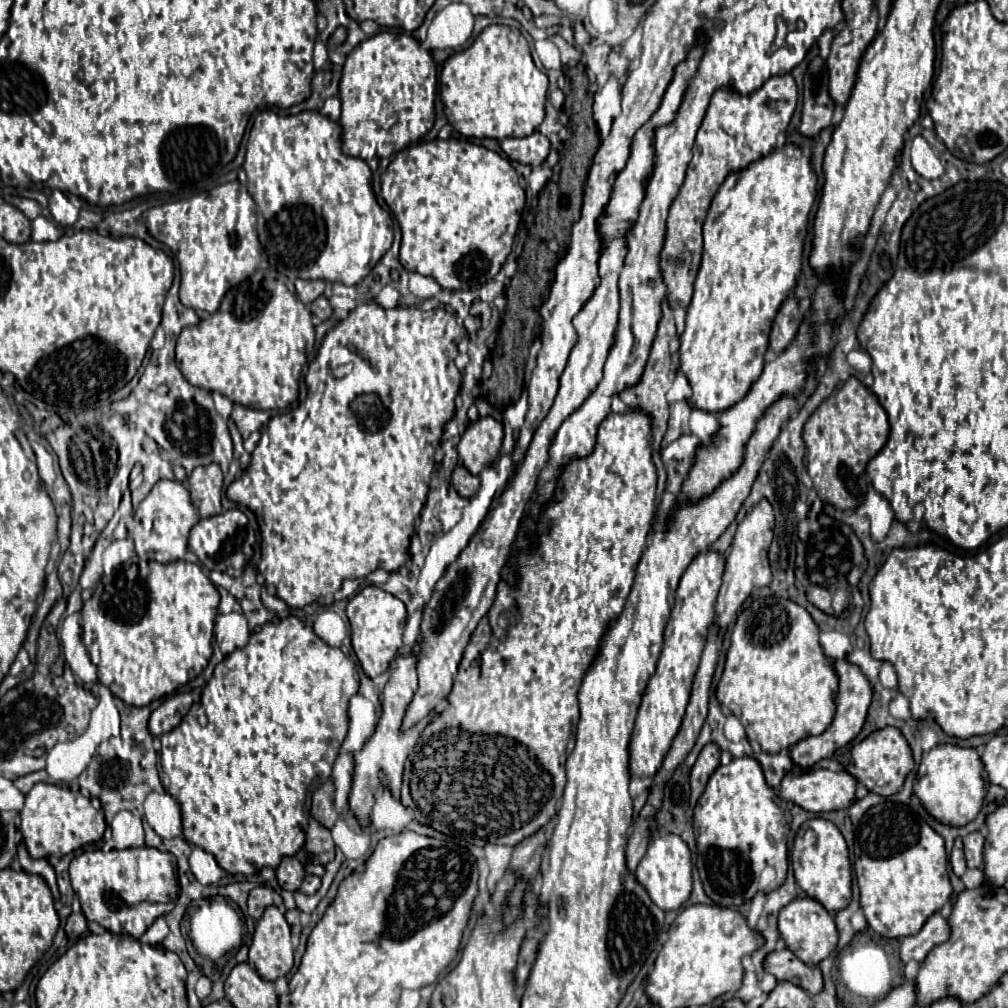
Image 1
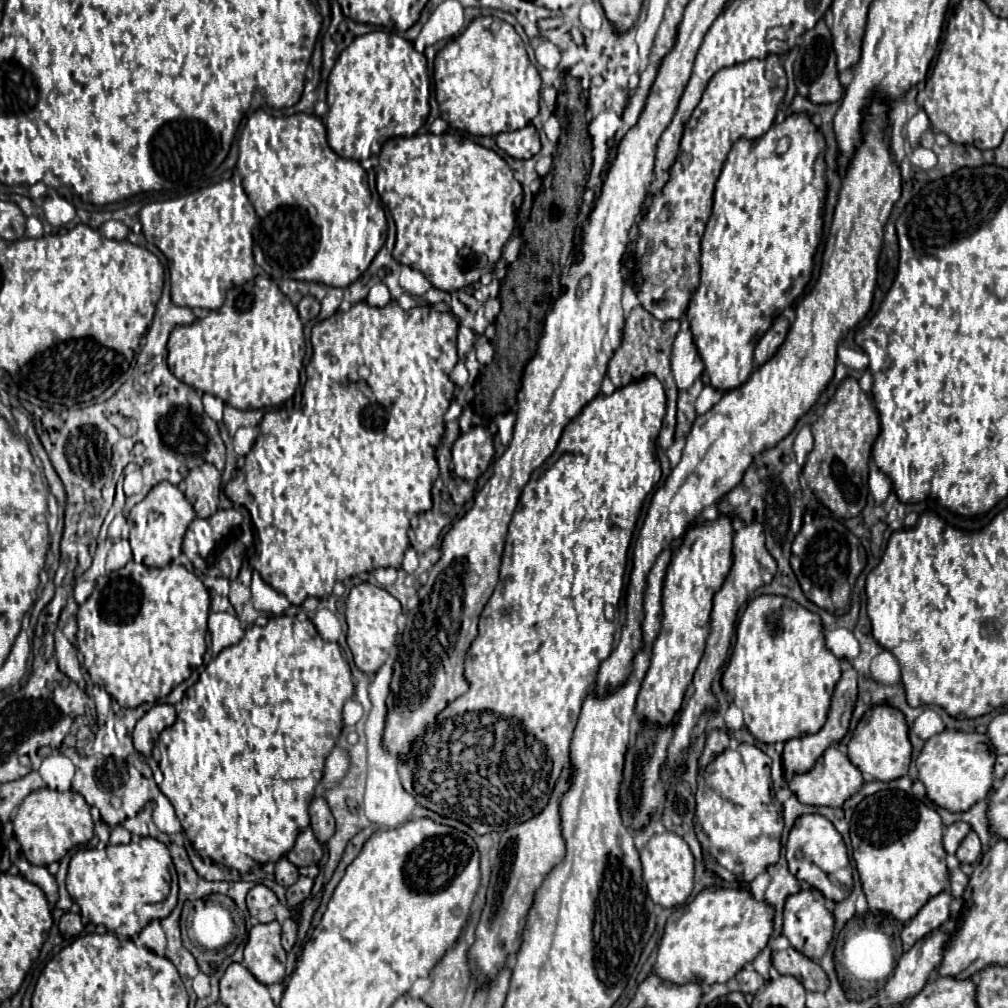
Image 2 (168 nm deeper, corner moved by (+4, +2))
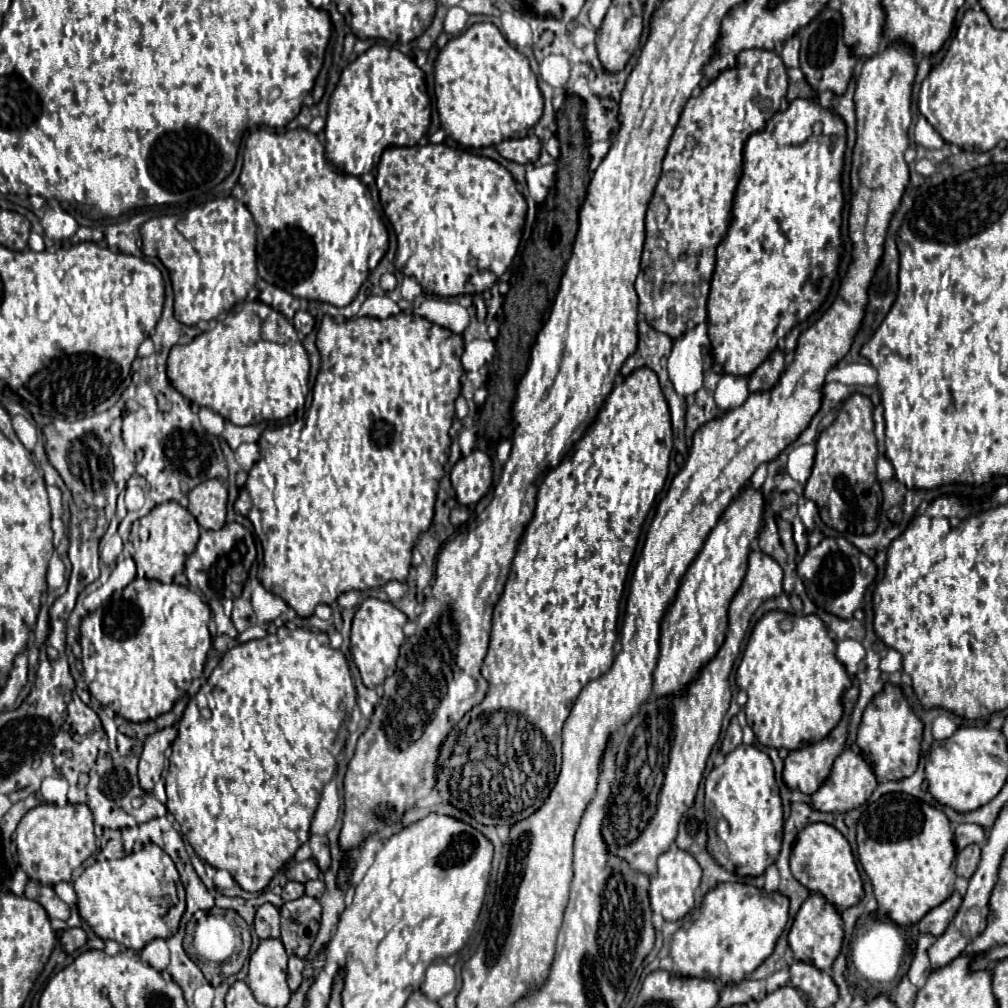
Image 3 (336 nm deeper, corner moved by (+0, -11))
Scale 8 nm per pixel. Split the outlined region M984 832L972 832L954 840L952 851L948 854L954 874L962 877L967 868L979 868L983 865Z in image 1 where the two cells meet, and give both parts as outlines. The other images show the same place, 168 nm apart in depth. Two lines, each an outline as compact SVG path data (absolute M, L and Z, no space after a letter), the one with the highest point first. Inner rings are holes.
M972 832L963 837L963 853L967 868L979 868L983 865L984 832Z
M957 837L954 840L952 851L948 854L949 862L954 874L962 877L967 870L967 863L963 853L963 837Z

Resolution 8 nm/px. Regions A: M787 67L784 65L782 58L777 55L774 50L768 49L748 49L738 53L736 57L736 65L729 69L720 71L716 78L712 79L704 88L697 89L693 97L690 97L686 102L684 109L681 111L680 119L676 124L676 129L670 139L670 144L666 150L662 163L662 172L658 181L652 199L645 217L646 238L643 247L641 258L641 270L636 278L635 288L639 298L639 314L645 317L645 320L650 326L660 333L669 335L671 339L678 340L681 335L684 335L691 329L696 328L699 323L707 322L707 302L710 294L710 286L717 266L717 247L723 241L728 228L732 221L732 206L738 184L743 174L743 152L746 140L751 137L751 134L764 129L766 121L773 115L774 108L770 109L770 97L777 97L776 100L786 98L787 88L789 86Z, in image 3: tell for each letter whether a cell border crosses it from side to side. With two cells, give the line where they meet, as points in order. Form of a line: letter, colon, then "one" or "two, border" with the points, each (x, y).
A: one

